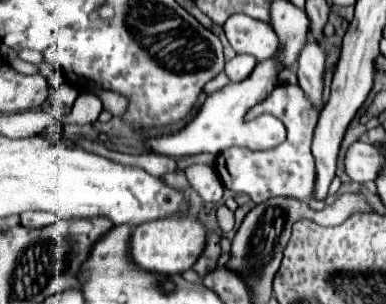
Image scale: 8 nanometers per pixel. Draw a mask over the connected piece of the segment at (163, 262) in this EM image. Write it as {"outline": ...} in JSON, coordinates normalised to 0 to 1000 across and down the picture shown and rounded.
{"outline":[[[469,707],[453,720],[386,727],[386,734],[370,734],[345,753],[334,813],[329,813],[329,839],[370,891],[422,898],[422,905],[474,898],[474,891],[495,885],[495,872],[516,845],[516,826],[526,826],[531,773],[536,773],[531,747],[510,720],[495,720],[484,707],[479,714]]]}

